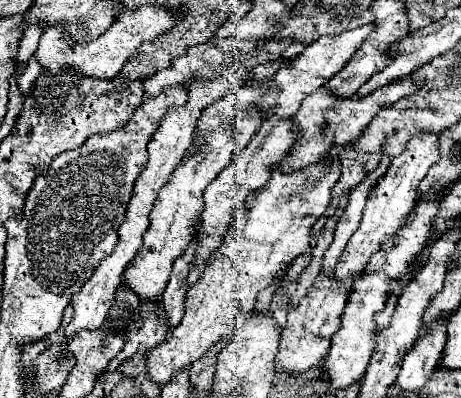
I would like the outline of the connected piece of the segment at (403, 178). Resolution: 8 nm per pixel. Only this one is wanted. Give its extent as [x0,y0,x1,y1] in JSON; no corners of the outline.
[334,133,440,281]

